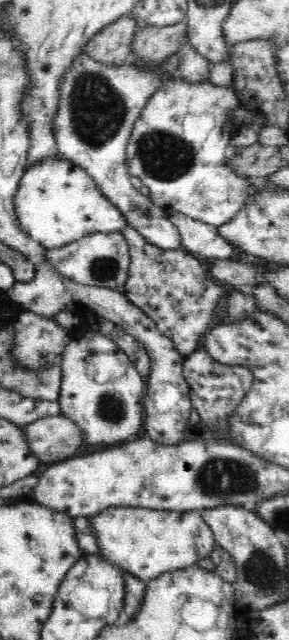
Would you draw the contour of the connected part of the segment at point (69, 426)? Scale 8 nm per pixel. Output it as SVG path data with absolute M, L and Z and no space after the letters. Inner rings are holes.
M62 414L37 419L22 430L30 452L46 464L68 459L84 442L81 429Z

